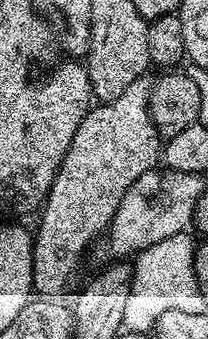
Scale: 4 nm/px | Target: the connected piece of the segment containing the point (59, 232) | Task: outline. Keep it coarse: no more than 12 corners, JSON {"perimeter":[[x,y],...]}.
{"perimeter":[[141,75],[83,117],[40,208],[33,291],[57,297],[163,140]]}

